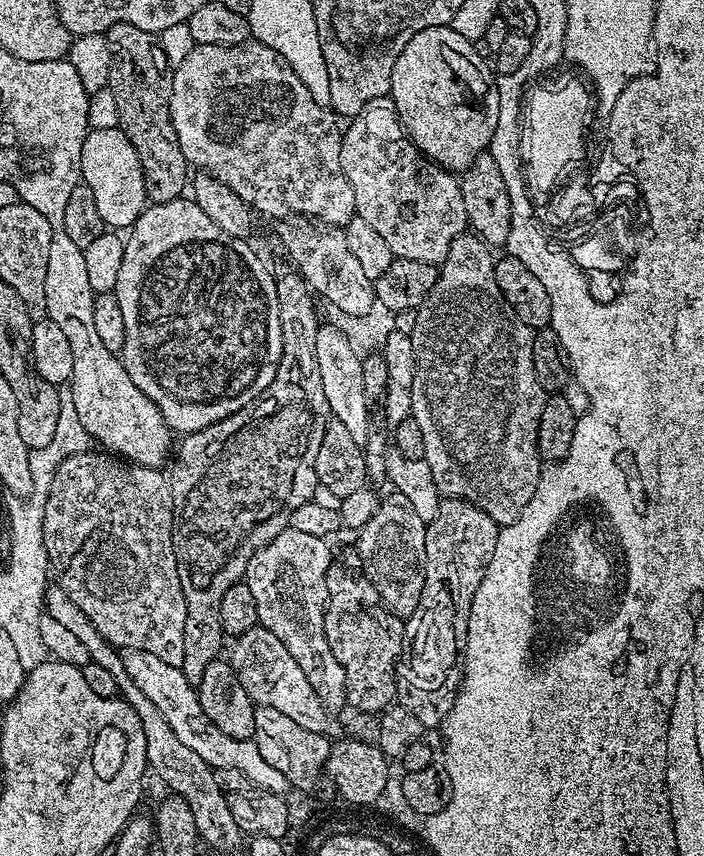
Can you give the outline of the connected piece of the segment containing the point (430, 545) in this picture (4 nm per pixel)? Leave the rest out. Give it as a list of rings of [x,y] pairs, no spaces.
[[[445,499],[440,505],[438,514],[433,520],[427,521],[428,529],[426,530],[426,562],[424,563],[424,585],[422,586],[422,598],[420,605],[414,610],[414,614],[407,617],[406,620],[406,647],[402,653],[402,663],[398,668],[398,680],[396,685],[396,695],[398,703],[406,710],[410,710],[410,714],[414,714],[414,718],[418,718],[418,722],[422,722],[425,729],[439,729],[443,725],[444,720],[448,717],[448,711],[452,708],[452,701],[457,695],[457,689],[460,687],[460,678],[462,675],[461,665],[464,663],[464,651],[467,648],[468,638],[468,618],[472,603],[474,602],[474,594],[478,590],[478,586],[482,582],[482,578],[488,574],[488,563],[494,554],[494,546],[496,540],[500,536],[500,528],[490,518],[490,514],[486,514],[481,508],[469,502],[469,500],[453,500]]]

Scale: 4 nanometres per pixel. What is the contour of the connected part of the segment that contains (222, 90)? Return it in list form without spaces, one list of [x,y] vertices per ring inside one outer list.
[[[248,39],[244,44],[234,46],[206,46],[205,44],[195,45],[183,59],[182,64],[171,69],[173,85],[170,91],[170,122],[178,136],[178,143],[182,148],[182,154],[188,160],[193,169],[201,173],[213,176],[218,182],[230,186],[238,198],[242,198],[249,208],[257,213],[265,212],[268,216],[277,218],[309,217],[323,222],[329,226],[343,226],[352,221],[356,215],[354,206],[354,190],[350,190],[350,182],[346,182],[346,174],[342,170],[342,158],[340,157],[340,137],[342,135],[341,125],[337,117],[325,105],[314,102],[310,90],[302,86],[302,78],[290,70],[290,66],[270,46],[254,39]]]

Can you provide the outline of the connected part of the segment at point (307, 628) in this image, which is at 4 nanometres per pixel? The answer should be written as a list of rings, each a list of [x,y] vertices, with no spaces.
[[[289,526],[285,532],[278,534],[278,538],[274,538],[274,542],[262,546],[262,550],[258,550],[253,554],[248,563],[248,568],[244,572],[242,583],[250,586],[250,591],[254,594],[254,603],[258,606],[258,618],[260,619],[259,627],[270,630],[270,634],[274,634],[274,638],[278,638],[278,642],[282,642],[286,646],[286,650],[290,650],[290,654],[294,654],[294,662],[298,662],[298,666],[302,666],[302,674],[306,674],[310,686],[314,686],[314,694],[318,694],[318,698],[324,703],[325,708],[337,710],[336,708],[340,707],[343,709],[347,705],[348,699],[346,698],[346,674],[342,670],[342,666],[338,666],[338,658],[334,658],[334,650],[330,650],[330,642],[326,642],[326,630],[324,629],[324,606],[328,602],[326,574],[334,559],[334,553],[328,549],[328,544],[329,541],[323,536],[302,534],[296,528]]]

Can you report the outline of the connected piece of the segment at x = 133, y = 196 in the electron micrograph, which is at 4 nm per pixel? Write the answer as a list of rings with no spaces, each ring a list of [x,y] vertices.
[[[95,128],[88,132],[87,138],[83,140],[80,175],[81,181],[93,191],[98,214],[102,215],[104,224],[111,229],[129,229],[147,207],[148,201],[138,155],[120,128]]]

